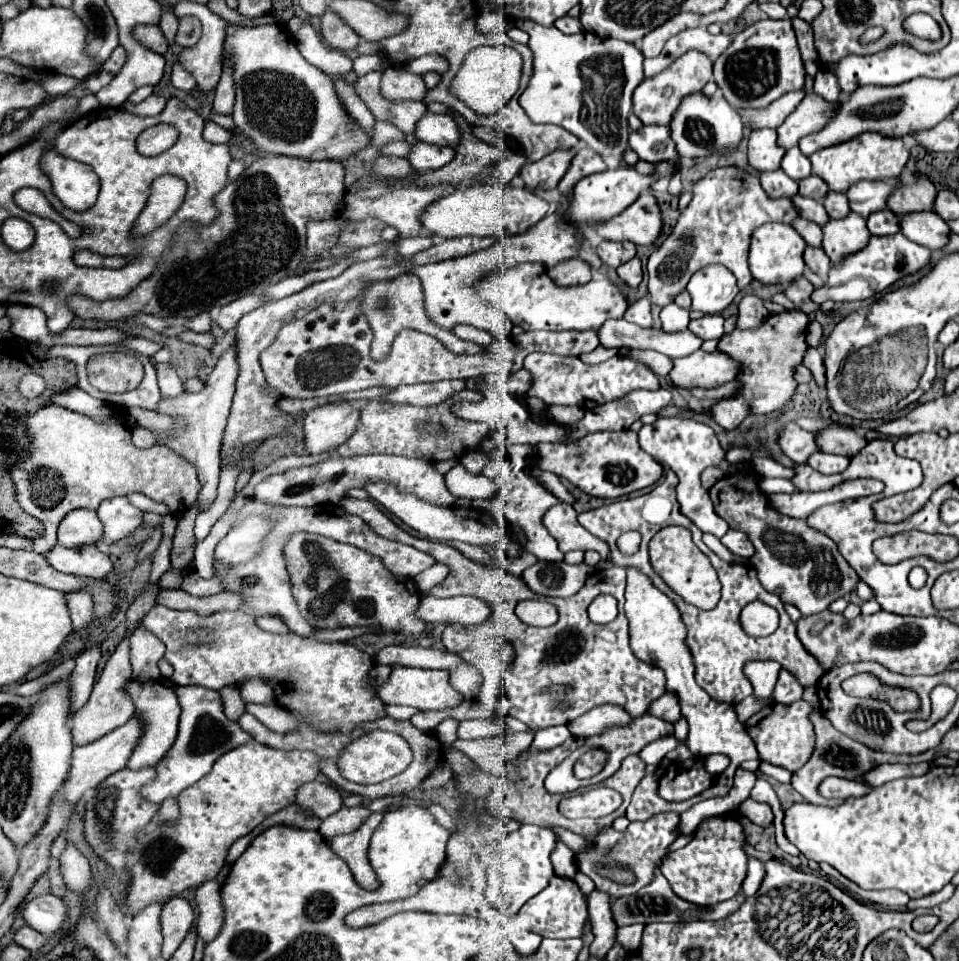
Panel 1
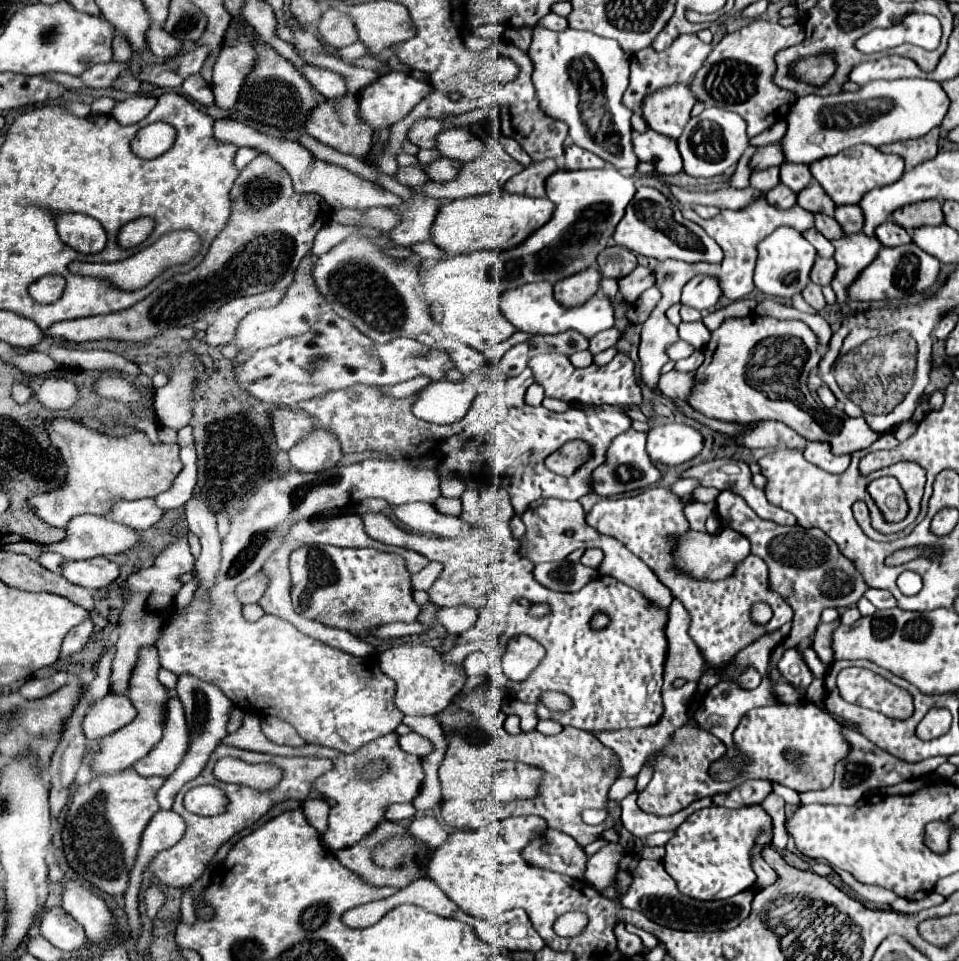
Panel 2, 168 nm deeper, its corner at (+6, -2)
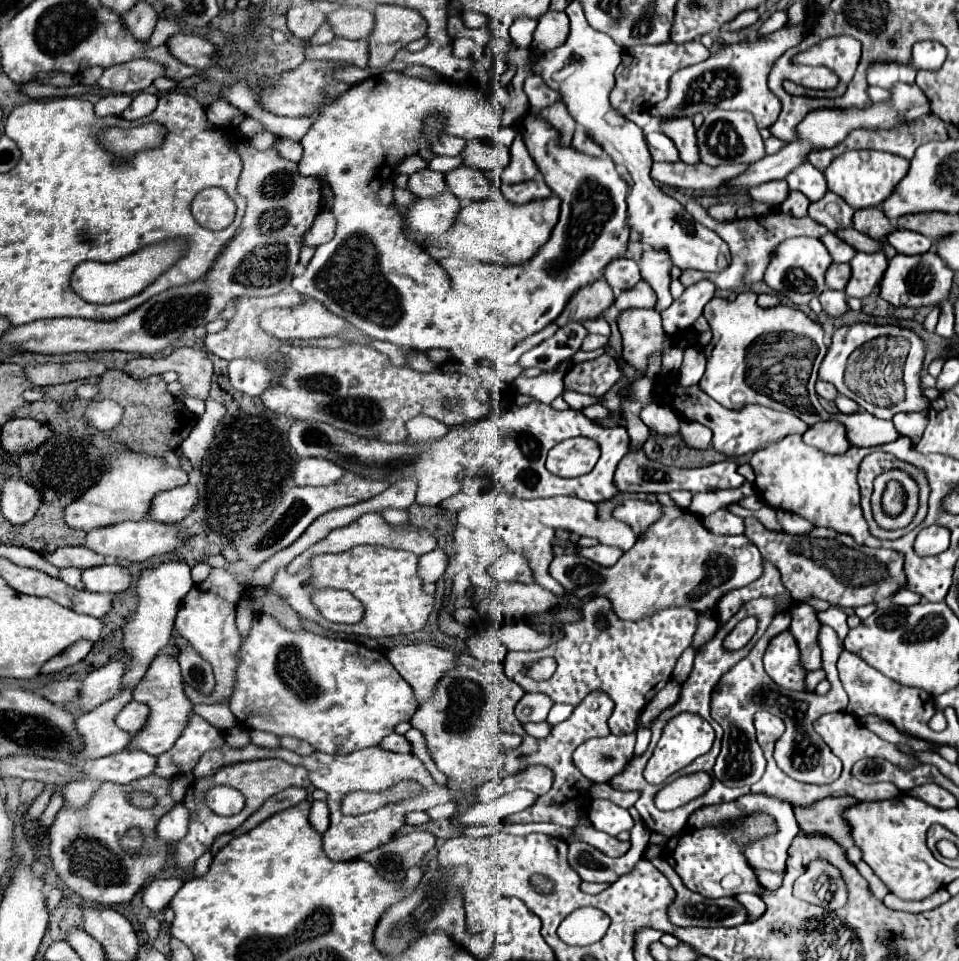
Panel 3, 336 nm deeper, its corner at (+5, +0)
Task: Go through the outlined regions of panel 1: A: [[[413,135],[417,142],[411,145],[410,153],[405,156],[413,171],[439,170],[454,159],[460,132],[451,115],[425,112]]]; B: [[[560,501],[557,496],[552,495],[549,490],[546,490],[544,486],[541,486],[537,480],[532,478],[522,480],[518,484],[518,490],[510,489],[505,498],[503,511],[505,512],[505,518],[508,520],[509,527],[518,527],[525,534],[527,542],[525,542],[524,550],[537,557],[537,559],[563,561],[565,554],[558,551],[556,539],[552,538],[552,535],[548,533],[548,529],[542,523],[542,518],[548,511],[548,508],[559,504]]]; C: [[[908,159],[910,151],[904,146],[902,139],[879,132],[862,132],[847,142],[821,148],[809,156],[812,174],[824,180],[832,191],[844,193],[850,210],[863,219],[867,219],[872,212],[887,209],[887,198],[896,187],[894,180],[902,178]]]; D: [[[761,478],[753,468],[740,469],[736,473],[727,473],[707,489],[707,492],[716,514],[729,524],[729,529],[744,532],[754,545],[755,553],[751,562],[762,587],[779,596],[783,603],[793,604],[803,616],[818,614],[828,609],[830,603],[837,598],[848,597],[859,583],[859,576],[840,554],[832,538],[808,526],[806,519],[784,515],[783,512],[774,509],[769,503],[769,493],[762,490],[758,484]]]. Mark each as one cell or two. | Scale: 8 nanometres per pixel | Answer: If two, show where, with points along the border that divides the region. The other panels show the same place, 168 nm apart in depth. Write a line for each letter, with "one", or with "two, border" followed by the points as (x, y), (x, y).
A: two, border (417, 141), (421, 140), (454, 148)
B: one
C: two, border (893, 180), (862, 179), (852, 183), (843, 192)
D: one

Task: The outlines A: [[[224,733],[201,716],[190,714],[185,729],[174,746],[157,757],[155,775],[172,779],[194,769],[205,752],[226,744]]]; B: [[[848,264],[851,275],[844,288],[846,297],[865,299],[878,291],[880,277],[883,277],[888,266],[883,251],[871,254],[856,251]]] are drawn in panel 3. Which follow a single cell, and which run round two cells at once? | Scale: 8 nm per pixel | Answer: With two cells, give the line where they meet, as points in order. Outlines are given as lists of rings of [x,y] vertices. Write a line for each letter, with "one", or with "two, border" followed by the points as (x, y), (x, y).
A: one
B: one

